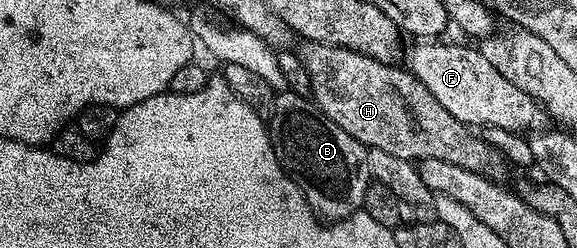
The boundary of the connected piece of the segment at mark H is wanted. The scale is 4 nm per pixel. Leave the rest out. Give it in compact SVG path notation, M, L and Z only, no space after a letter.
M308 40L300 44L299 57L311 80L312 101L347 136L355 136L369 150L387 152L414 164L423 160L447 160L447 164L459 164L459 168L467 168L467 172L475 172L493 182L504 181L508 176L511 166L504 155L464 122L455 120L408 69L376 62L342 46Z

